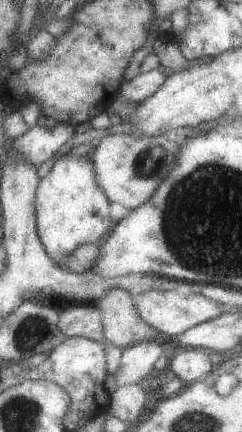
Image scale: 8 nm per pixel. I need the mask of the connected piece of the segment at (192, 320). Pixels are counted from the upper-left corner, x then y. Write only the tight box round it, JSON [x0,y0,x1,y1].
[132,290,221,337]

